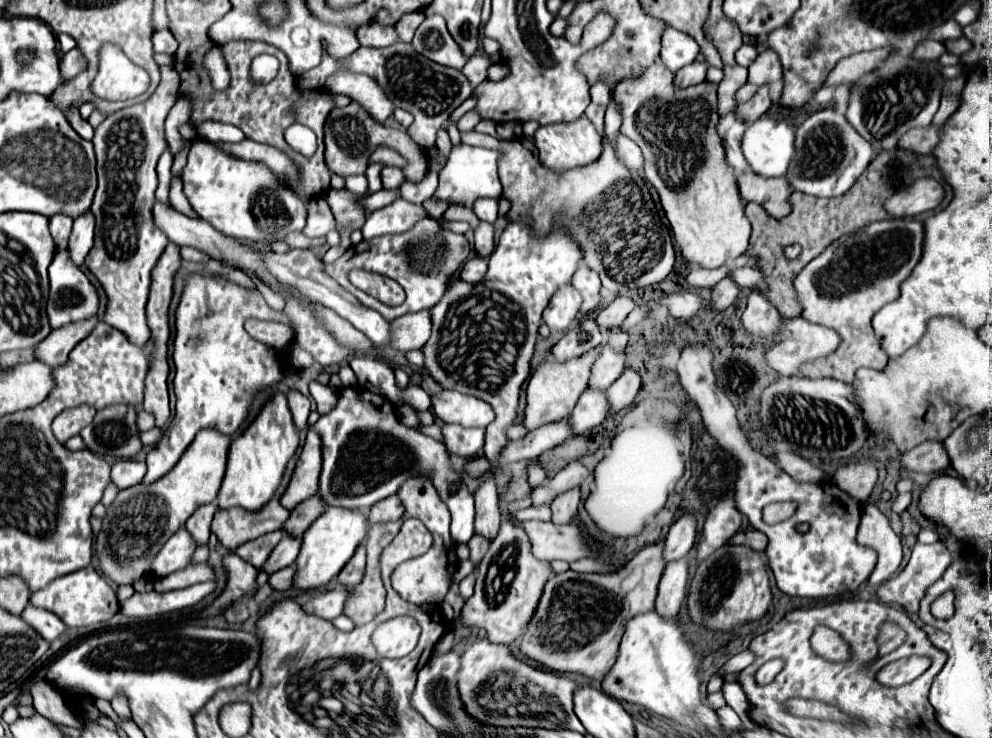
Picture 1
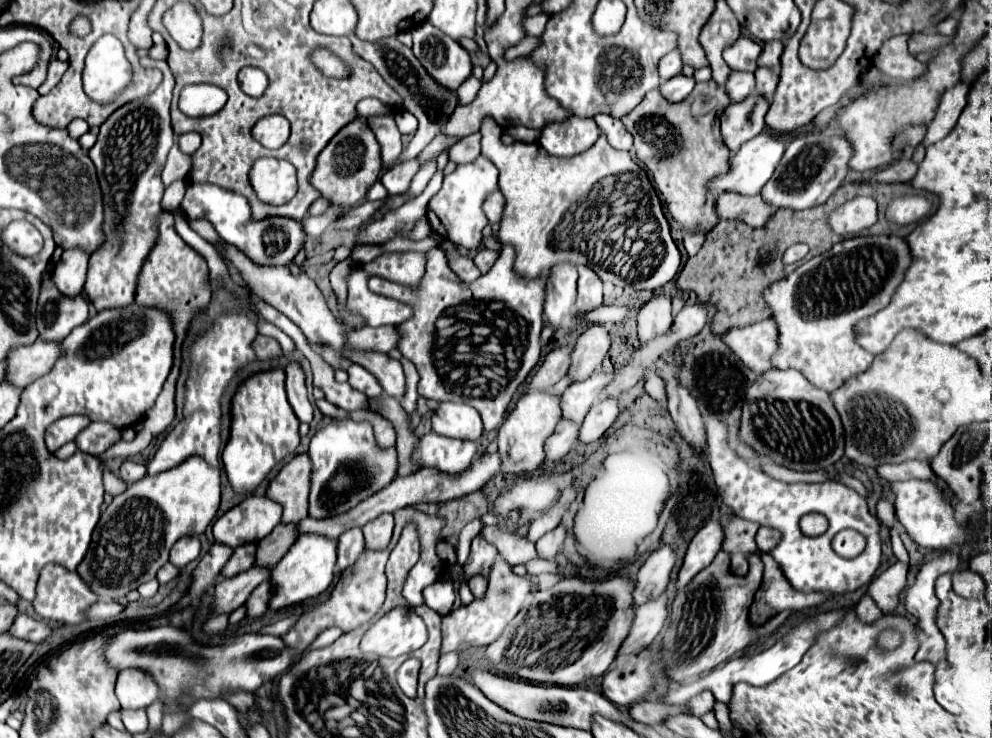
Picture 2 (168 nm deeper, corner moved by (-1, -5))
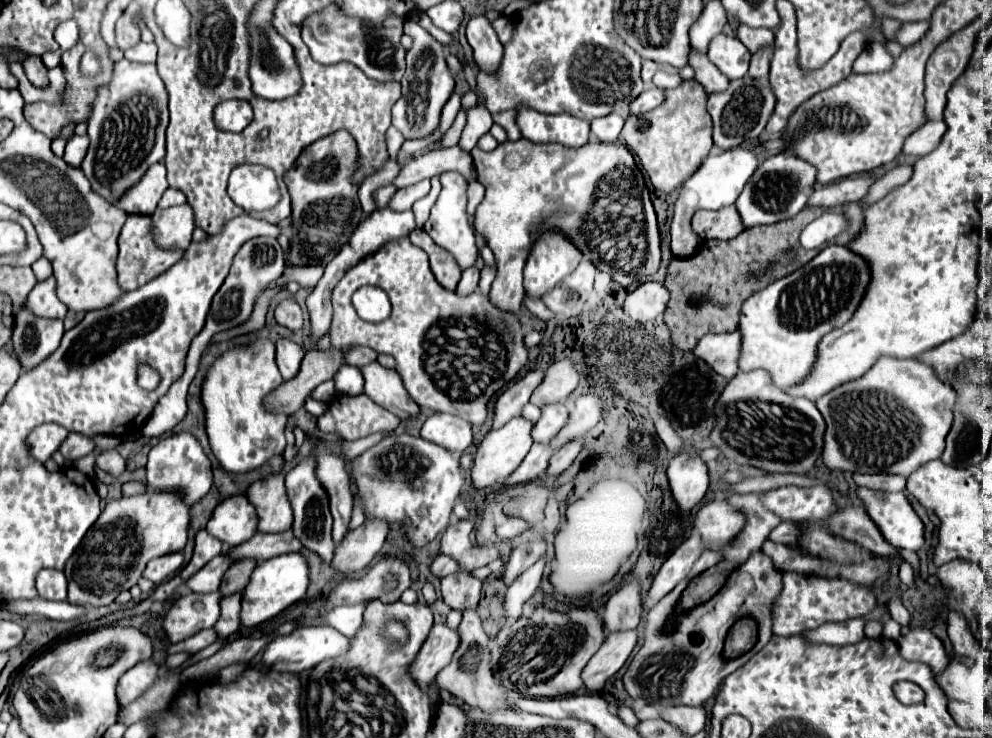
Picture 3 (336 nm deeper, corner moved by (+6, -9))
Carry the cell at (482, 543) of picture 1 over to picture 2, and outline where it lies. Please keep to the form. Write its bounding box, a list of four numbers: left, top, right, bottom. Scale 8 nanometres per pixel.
[468,574,486,598]

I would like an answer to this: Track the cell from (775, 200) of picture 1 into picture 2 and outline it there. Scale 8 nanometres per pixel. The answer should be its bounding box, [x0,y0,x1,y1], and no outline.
[716,192,774,228]

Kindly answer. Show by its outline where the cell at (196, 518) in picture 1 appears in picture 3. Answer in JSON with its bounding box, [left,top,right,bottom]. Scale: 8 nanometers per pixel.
[143,552,183,584]

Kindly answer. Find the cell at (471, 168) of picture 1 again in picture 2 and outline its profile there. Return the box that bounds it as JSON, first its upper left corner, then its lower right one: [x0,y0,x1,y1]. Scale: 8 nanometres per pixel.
[426,156,498,250]

